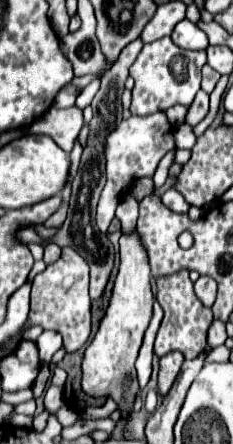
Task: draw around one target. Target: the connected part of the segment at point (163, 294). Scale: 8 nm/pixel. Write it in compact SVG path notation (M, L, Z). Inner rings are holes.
M177 271L169 277L159 277L157 279L157 301L161 303L165 317L159 327L157 339L155 339L155 355L163 357L169 351L179 351L183 353L185 359L199 357L201 353L209 351L207 347L207 329L213 323L213 313L209 307L205 307L193 291L193 281L189 279L189 271Z

